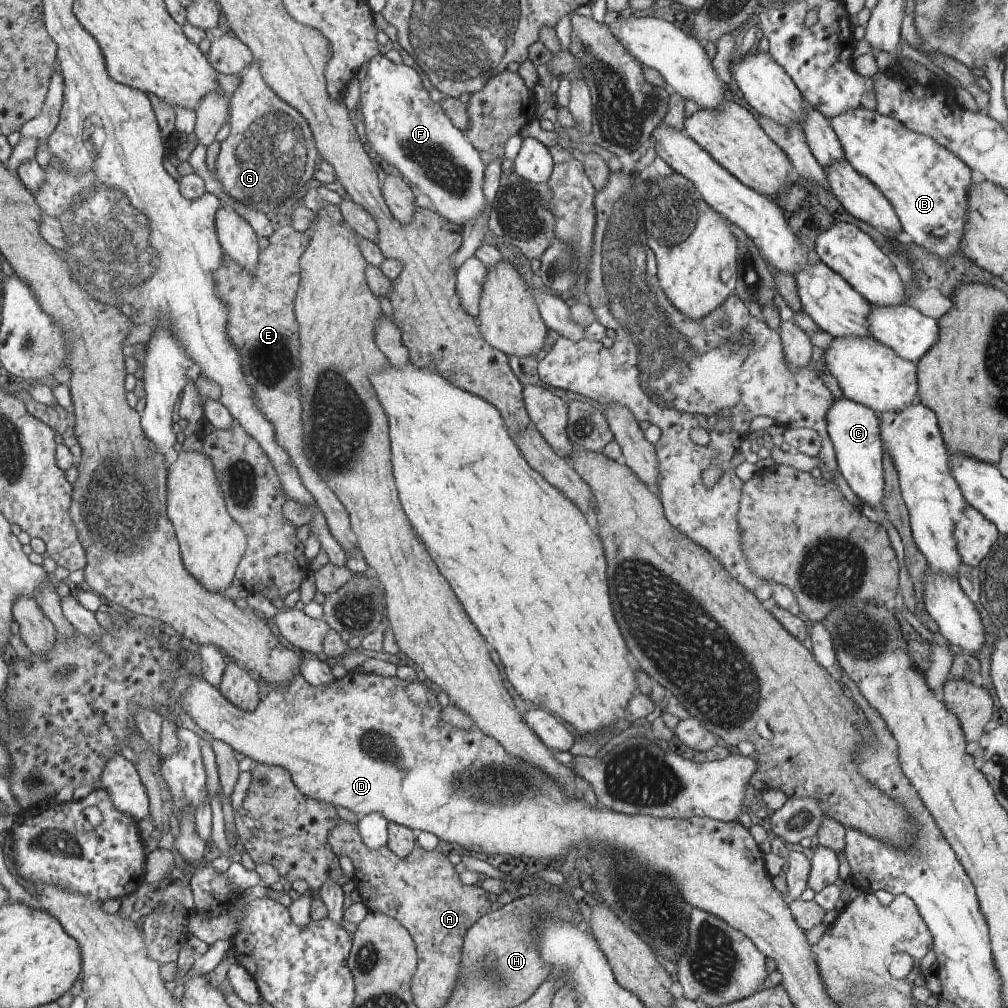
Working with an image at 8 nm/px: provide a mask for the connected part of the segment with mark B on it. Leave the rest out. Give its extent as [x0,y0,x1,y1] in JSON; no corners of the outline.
[830,106,971,258]

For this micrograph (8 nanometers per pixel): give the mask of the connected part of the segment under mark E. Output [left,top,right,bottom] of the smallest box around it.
[214,225,357,557]

